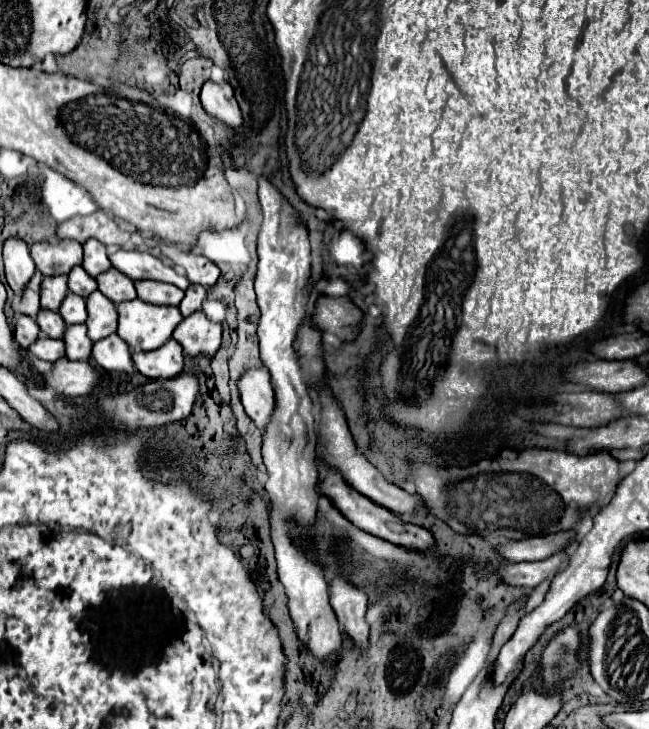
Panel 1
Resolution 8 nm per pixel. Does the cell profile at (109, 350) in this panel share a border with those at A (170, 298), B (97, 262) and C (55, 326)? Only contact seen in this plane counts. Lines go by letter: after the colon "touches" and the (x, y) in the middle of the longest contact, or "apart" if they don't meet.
A: apart
B: apart
C: apart

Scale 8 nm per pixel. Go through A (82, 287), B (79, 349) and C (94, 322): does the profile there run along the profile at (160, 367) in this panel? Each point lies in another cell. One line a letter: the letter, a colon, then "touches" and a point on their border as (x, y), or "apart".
A: apart
B: apart
C: apart

